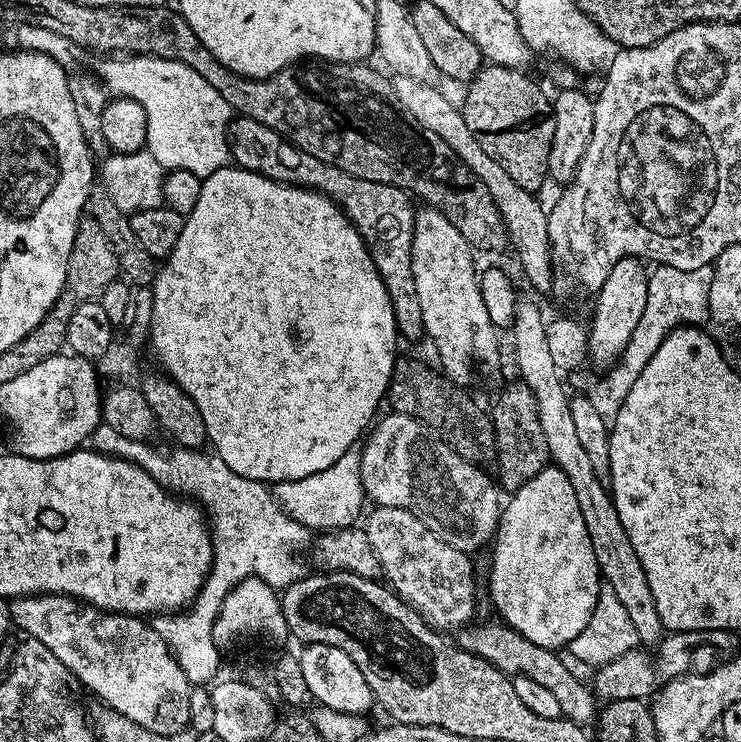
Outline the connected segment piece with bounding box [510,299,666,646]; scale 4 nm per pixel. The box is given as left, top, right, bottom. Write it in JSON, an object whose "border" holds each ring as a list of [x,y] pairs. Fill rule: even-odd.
{"border":[[[521,299],[517,303],[516,314],[510,325],[512,348],[516,351],[516,368],[520,371],[519,379],[526,386],[530,386],[538,402],[538,418],[541,419],[542,430],[546,433],[546,446],[551,463],[560,468],[566,478],[570,478],[570,486],[578,497],[582,522],[586,522],[586,534],[590,534],[590,546],[594,546],[594,558],[598,558],[603,583],[614,586],[614,594],[618,594],[622,606],[626,606],[626,611],[630,613],[634,630],[638,630],[640,644],[659,645],[666,635],[666,629],[662,618],[658,616],[658,606],[654,606],[654,594],[650,594],[646,570],[642,570],[642,562],[638,562],[638,554],[634,554],[634,545],[626,535],[622,518],[618,518],[611,491],[606,487],[605,481],[598,478],[594,462],[590,462],[578,433],[574,431],[574,417],[570,414],[570,392],[564,389],[565,377],[560,368],[554,366],[550,345],[546,343],[547,329],[546,316],[540,313],[539,306]]]}

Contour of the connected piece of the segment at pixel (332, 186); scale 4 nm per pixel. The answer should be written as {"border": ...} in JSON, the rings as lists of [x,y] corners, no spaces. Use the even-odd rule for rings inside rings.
{"border":[[[236,116],[228,124],[228,155],[237,168],[262,174],[279,184],[293,184],[296,188],[310,188],[322,192],[340,205],[340,211],[351,220],[358,234],[370,245],[372,261],[390,294],[394,306],[396,331],[401,337],[416,340],[424,332],[422,306],[418,306],[418,290],[414,290],[412,269],[412,235],[414,234],[413,197],[398,186],[386,186],[382,182],[366,182],[306,154],[306,150],[292,143],[291,139],[249,116]]]}

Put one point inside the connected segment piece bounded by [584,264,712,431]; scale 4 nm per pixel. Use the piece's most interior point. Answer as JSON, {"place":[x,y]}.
{"place":[676,298]}

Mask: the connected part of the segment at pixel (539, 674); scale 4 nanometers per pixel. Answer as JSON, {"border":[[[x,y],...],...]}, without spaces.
{"border":[[[476,622],[471,626],[465,626],[455,633],[455,643],[462,650],[481,656],[486,662],[494,665],[498,671],[505,672],[508,676],[513,678],[528,676],[540,686],[546,686],[546,690],[550,690],[550,694],[554,694],[555,700],[558,701],[561,716],[573,720],[576,724],[591,725],[591,720],[593,723],[598,716],[597,697],[585,681],[574,678],[574,674],[570,674],[570,670],[562,666],[560,652],[551,648],[534,646],[534,642],[522,638],[522,634],[518,634],[507,624],[495,623],[479,624]]]}

